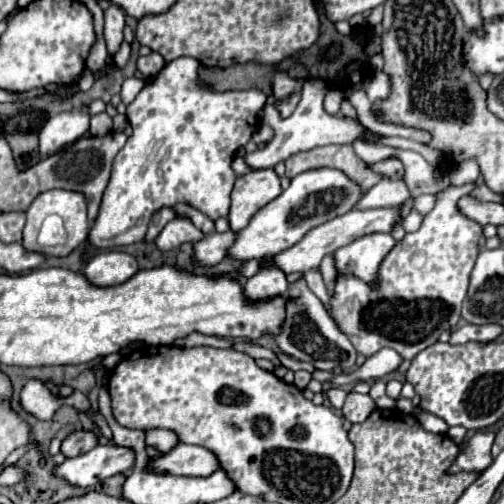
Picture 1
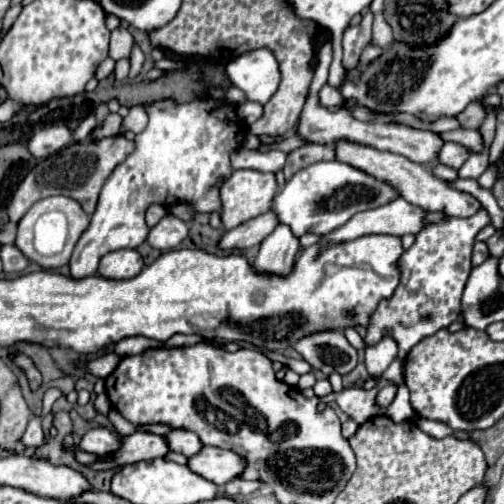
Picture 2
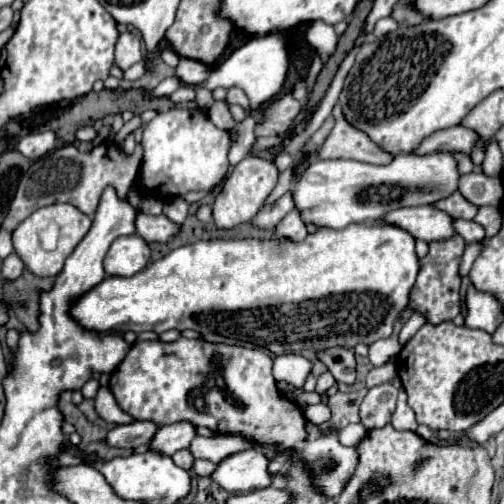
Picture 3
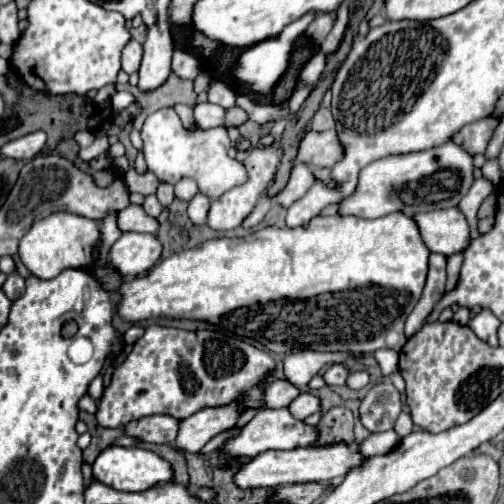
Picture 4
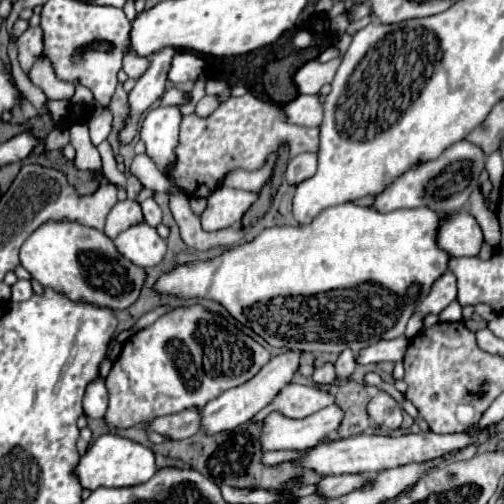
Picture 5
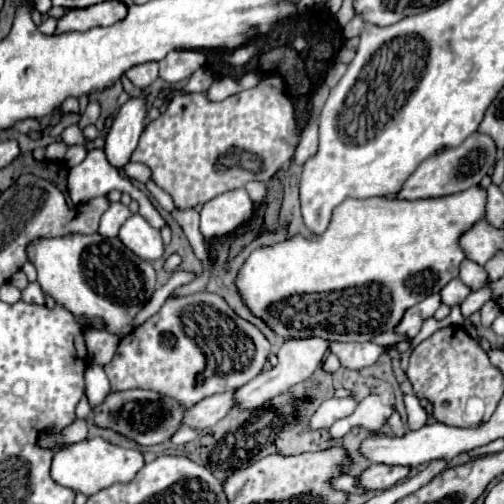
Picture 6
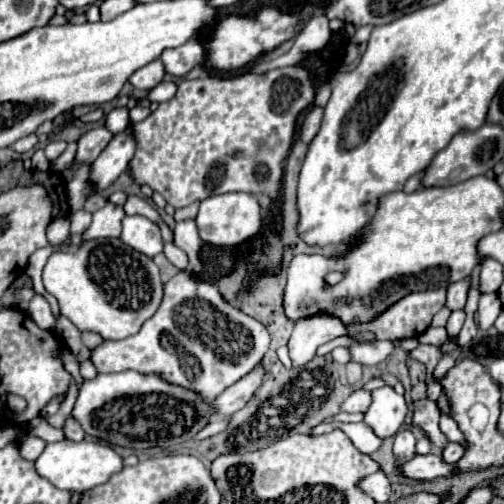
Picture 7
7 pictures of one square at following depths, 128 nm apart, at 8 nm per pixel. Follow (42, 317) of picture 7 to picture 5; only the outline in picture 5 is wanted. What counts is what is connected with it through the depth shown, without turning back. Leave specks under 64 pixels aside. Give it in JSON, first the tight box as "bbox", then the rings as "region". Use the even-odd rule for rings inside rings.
{"bbox":[12,280,34,302],"region":[[[18,280],[18,282],[12,286],[12,302],[30,300],[32,296],[34,296],[34,290],[32,290],[30,280]]]}

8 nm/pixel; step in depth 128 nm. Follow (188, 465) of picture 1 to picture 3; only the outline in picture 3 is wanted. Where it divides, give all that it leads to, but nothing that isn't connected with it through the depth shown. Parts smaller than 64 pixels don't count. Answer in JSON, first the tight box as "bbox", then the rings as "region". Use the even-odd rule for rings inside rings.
{"bbox":[212,450,276,492],"region":[[[244,450],[224,458],[212,480],[228,492],[250,492],[266,488],[274,482],[276,474],[268,470],[270,460],[260,450]]]}

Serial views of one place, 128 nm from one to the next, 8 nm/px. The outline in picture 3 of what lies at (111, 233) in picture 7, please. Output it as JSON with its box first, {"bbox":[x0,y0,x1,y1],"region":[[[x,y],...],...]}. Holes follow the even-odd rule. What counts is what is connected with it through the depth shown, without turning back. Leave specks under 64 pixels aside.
{"bbox":[134,212,178,242],"region":[[[144,212],[136,214],[134,224],[136,224],[136,232],[146,242],[168,242],[178,230],[178,224],[170,222],[166,216],[148,216]]]}

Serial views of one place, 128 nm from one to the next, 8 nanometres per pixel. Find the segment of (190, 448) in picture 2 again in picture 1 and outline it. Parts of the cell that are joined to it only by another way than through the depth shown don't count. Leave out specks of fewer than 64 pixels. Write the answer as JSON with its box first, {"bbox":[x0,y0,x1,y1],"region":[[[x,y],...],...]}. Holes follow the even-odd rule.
{"bbox":[146,430,180,452],"region":[[[148,430],[146,432],[146,444],[158,448],[160,452],[170,452],[172,448],[176,448],[176,444],[180,444],[180,440],[176,440],[176,432]]]}

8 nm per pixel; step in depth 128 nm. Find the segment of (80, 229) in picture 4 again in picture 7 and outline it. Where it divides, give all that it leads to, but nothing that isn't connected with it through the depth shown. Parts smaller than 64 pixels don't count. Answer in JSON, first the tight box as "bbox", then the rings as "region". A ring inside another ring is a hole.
{"bbox":[42,238,164,340],"region":[[[104,238],[104,240],[88,240],[78,246],[76,252],[54,252],[42,274],[44,286],[50,294],[56,296],[60,302],[60,312],[66,316],[80,332],[96,332],[104,340],[124,340],[134,336],[142,324],[158,310],[164,298],[164,284],[160,280],[158,266],[144,254],[132,250],[118,238]]]}

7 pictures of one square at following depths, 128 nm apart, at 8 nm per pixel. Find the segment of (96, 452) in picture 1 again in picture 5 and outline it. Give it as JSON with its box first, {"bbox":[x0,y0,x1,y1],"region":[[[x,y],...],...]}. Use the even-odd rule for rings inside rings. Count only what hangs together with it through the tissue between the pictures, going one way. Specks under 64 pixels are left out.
{"bbox":[202,350,300,434],"region":[[[288,350],[288,352],[280,354],[280,356],[274,356],[252,380],[244,382],[242,386],[236,386],[236,388],[226,390],[216,400],[210,400],[202,408],[202,428],[208,434],[218,434],[218,432],[224,432],[224,430],[234,430],[236,426],[248,422],[262,408],[266,408],[286,384],[292,382],[292,378],[298,374],[298,370],[300,370],[300,354],[298,352]]]}

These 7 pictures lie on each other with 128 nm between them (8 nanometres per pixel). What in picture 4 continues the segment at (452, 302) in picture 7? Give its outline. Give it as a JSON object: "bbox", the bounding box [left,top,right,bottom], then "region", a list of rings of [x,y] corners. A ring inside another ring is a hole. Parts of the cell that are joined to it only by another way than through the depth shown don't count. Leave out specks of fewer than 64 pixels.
{"bbox":[406,254,446,338],"region":[[[430,254],[430,272],[424,286],[424,294],[412,314],[406,320],[406,338],[412,338],[432,314],[436,302],[440,302],[446,294],[446,256]]]}

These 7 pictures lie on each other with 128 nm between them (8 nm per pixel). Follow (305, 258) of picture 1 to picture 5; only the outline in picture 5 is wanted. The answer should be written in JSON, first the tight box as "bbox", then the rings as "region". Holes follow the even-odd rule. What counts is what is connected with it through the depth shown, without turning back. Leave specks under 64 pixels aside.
{"bbox":[438,210,482,256],"region":[[[464,210],[452,212],[440,226],[438,246],[450,256],[478,256],[482,244],[482,228],[476,218]]]}

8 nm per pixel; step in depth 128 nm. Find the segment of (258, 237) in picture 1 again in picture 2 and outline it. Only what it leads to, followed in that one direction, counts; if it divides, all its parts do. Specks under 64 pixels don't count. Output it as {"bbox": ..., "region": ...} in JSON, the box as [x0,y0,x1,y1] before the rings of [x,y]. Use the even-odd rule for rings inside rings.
{"bbox":[272,160,400,236],"region":[[[328,160],[310,164],[296,172],[292,180],[286,182],[282,192],[276,194],[272,208],[276,210],[280,222],[288,224],[296,236],[302,236],[304,232],[326,236],[328,232],[342,228],[354,214],[390,204],[396,198],[400,198],[400,192],[388,182],[376,180],[374,176],[368,176],[368,172],[352,168],[350,164]]]}

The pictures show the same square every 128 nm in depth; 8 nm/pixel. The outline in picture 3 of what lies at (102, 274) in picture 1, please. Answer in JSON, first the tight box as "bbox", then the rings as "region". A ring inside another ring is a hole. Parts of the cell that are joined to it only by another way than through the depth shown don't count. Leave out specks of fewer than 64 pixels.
{"bbox":[104,234,150,276],"region":[[[138,234],[120,236],[104,258],[104,270],[108,276],[134,276],[150,262],[150,254],[148,242],[140,240]]]}

